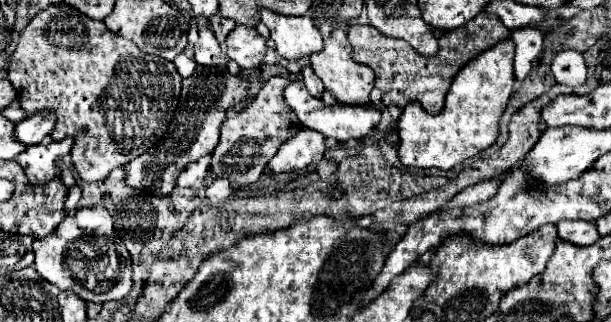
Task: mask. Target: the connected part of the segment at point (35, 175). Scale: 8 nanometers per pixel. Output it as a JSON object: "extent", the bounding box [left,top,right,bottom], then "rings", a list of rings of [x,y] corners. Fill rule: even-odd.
{"extent":[16,138,72,186],"rings":[[[64,138],[62,142],[50,142],[50,144],[34,144],[34,146],[28,146],[16,158],[16,162],[24,168],[32,184],[42,186],[60,174],[56,168],[56,158],[58,156],[62,158],[64,154],[68,154],[70,148],[72,148],[72,138]]]}

